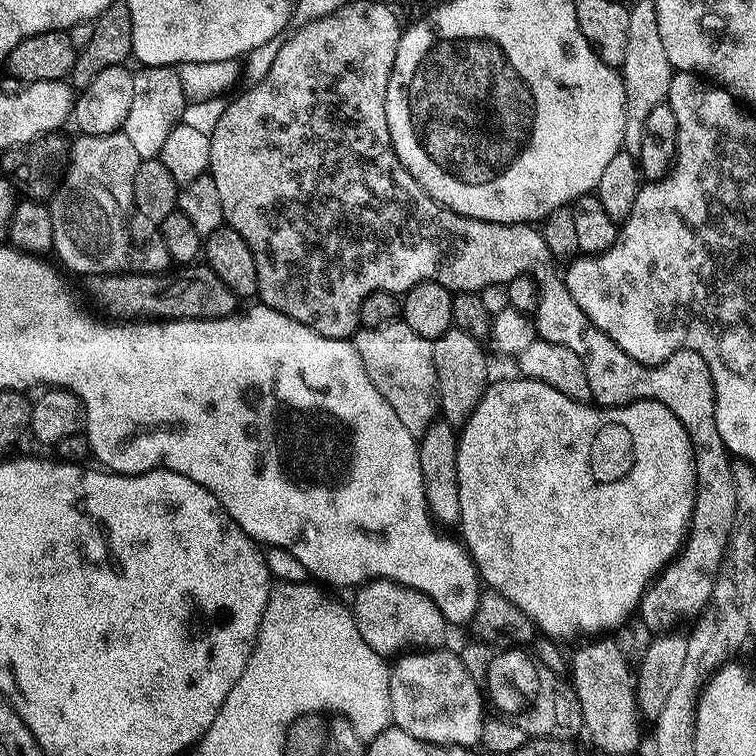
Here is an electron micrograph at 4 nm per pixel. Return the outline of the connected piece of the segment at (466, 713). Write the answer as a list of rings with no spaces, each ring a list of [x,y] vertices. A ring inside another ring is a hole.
[[[428,648],[408,652],[391,665],[392,724],[430,744],[472,748],[480,741],[484,721],[482,690],[475,675],[466,670],[459,653],[446,649]]]

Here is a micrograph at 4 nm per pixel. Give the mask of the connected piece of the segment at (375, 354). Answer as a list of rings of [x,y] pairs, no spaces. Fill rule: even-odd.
[[[393,322],[380,328],[364,328],[357,331],[354,343],[362,358],[362,366],[366,366],[366,374],[370,374],[370,382],[374,382],[378,394],[382,394],[386,402],[390,402],[394,414],[398,414],[398,422],[402,422],[402,426],[406,426],[406,430],[410,430],[412,436],[417,438],[423,436],[426,429],[436,423],[440,407],[432,341],[422,338],[422,334],[414,334],[414,330],[410,330],[410,326],[403,322]]]

